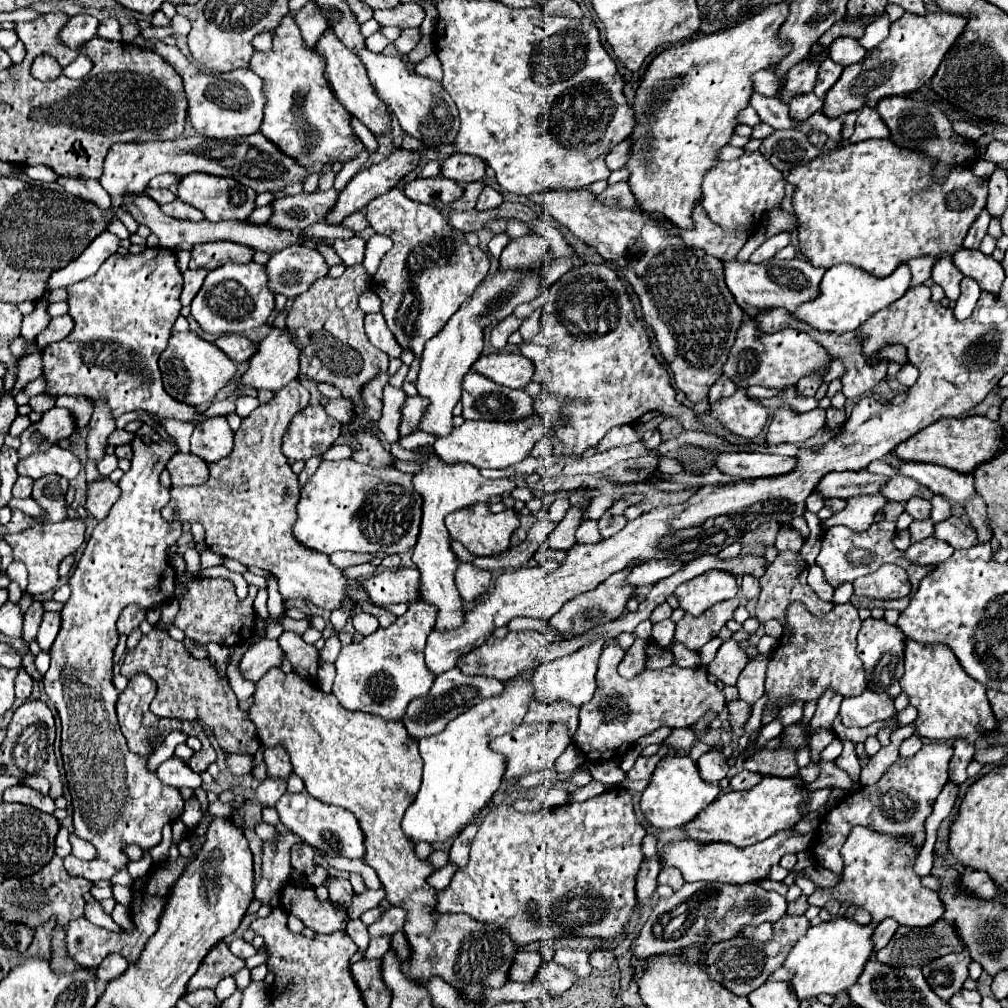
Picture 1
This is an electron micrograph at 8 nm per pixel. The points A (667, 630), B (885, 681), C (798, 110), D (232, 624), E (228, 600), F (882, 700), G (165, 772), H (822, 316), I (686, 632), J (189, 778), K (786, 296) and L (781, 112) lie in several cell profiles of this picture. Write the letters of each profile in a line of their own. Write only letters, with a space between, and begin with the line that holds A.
A
B
C
D E
F
G J
H
I
K
L

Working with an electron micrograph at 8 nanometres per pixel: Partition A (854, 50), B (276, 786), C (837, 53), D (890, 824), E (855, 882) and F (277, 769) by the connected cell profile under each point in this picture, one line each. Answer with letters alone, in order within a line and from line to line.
A C
B
D
E
F

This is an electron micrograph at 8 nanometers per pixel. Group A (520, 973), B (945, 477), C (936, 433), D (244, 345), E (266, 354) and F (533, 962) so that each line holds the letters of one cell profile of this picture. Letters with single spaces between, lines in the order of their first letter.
A F
B
C
D
E

